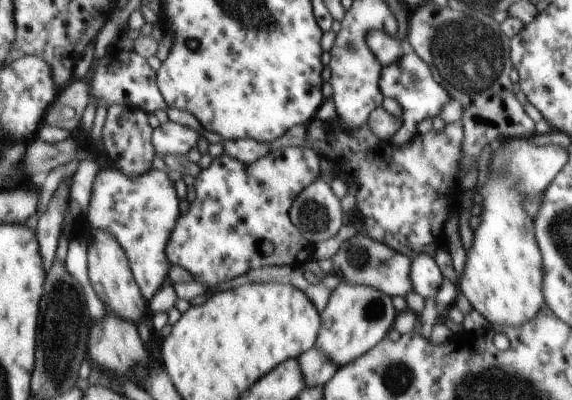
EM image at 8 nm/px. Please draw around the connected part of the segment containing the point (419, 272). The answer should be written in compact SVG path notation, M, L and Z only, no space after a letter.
M422 253L411 260L409 279L412 290L426 299L437 295L444 277L435 259Z

